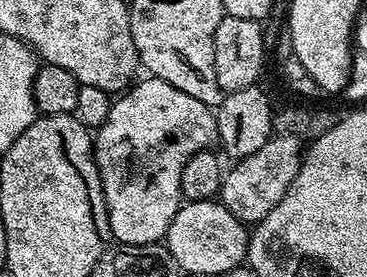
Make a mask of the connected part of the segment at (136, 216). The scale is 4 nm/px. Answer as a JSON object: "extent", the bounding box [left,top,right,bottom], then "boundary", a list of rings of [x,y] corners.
{"extent":[93,77,216,245],"boundary":[[[145,77],[145,80],[141,83],[138,84],[138,82],[136,82],[122,95],[116,96],[111,103],[109,119],[105,119],[105,123],[99,128],[93,137],[95,162],[97,163],[97,171],[99,172],[101,187],[103,188],[103,194],[105,195],[112,238],[114,238],[119,245],[153,245],[162,242],[169,231],[169,223],[173,223],[173,215],[177,215],[180,204],[184,200],[184,195],[181,191],[181,175],[185,171],[185,167],[193,159],[193,155],[210,150],[212,148],[211,144],[214,146],[216,141],[215,115],[213,109],[206,106],[205,103],[201,103],[200,100],[193,99],[190,95],[185,95],[185,91],[178,90],[177,87],[165,83],[164,80]]]}

